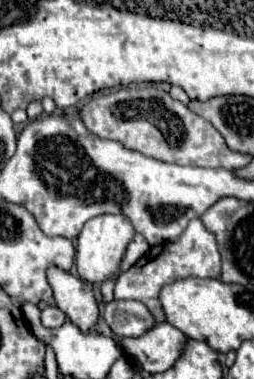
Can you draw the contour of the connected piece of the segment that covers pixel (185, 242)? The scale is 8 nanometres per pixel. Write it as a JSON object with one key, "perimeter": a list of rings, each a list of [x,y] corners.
{"perimeter":[[[192,219],[186,227],[186,231],[176,239],[176,241],[166,241],[160,247],[160,253],[146,261],[144,265],[132,265],[128,271],[120,273],[116,285],[114,285],[114,299],[134,299],[134,301],[142,301],[152,317],[156,319],[156,323],[164,323],[164,309],[160,305],[160,289],[172,281],[178,279],[186,279],[186,277],[200,277],[200,279],[218,279],[222,273],[222,265],[220,265],[220,253],[218,253],[218,245],[216,245],[216,235],[212,231],[206,229],[206,225],[200,219]]]}

